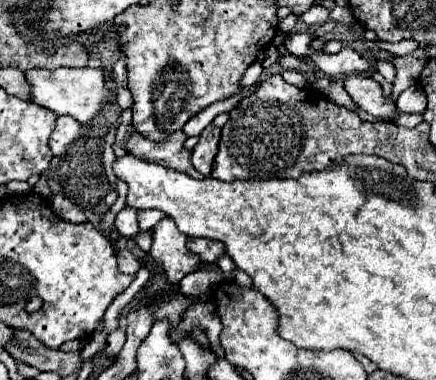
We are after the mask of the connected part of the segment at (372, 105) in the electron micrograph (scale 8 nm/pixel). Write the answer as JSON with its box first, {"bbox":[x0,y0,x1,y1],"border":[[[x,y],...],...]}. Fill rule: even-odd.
{"bbox":[342,75,398,119],"border":[[[348,75],[342,79],[342,85],[348,91],[348,95],[354,99],[354,103],[366,113],[388,119],[394,119],[398,115],[398,109],[392,103],[392,99],[384,97],[380,83],[376,83],[372,77]]]}

